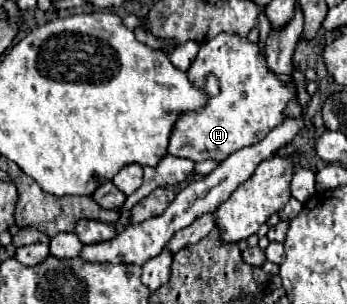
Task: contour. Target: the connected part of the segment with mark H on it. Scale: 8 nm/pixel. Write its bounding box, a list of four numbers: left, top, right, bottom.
[169,33,295,163]

